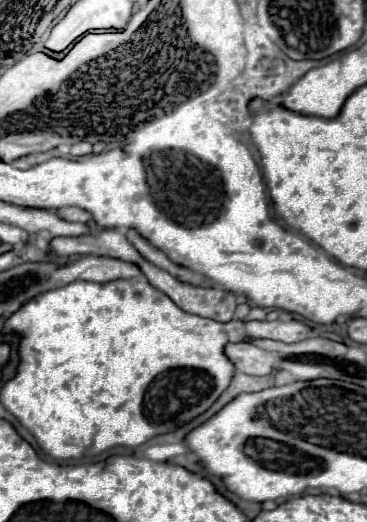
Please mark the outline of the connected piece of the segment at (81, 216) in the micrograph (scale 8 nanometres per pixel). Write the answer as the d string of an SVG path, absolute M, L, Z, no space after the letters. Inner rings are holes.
M65 207L61 213L67 221L73 221L73 223L89 223L89 219L91 219L91 215L79 207Z

